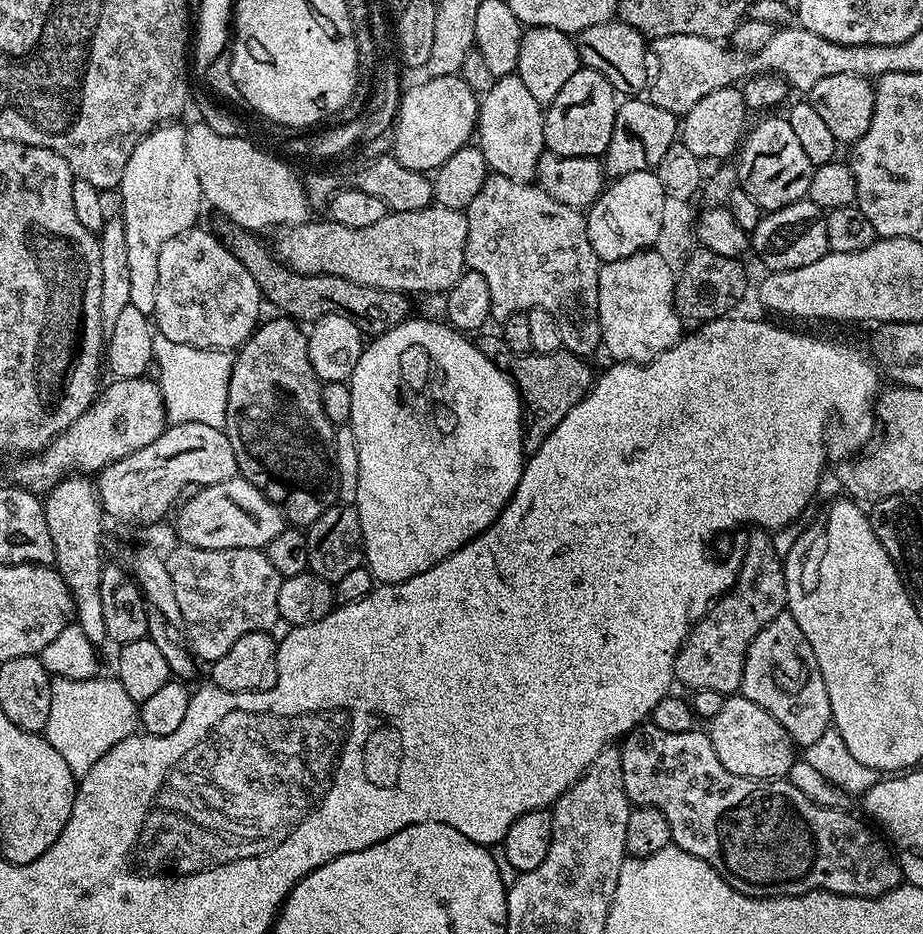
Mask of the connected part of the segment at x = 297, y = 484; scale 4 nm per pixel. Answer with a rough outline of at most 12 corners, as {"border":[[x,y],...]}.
{"border":[[307,331],[235,353],[239,479],[307,530],[337,503],[336,428]]}

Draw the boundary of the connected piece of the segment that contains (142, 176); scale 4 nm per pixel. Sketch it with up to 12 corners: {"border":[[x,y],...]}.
{"border":[[185,129],[140,139],[119,187],[130,304],[149,317],[158,253],[197,227]]}

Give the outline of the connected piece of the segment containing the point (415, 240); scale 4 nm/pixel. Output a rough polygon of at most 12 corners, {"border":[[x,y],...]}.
{"border":[[429,206],[371,226],[309,219],[275,233],[302,274],[447,294],[468,218]]}

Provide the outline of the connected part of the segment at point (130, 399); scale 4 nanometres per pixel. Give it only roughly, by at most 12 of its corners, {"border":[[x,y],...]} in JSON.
{"border":[[116,378],[11,483],[47,494],[150,446],[169,423],[159,383]]}

